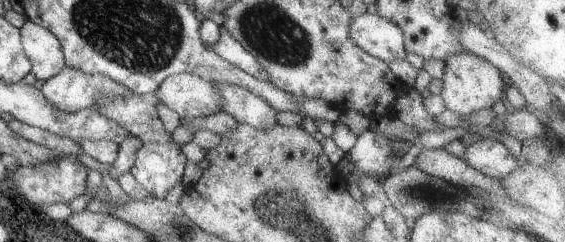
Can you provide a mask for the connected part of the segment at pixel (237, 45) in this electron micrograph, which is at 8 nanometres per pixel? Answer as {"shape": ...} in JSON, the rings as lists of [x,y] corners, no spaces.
{"shape":[[[222,26],[222,35],[220,41],[211,47],[221,58],[237,66],[254,76],[257,80],[269,83],[271,82],[268,72],[257,62],[257,59],[247,52],[246,48],[234,37],[232,37],[225,27]]]}

